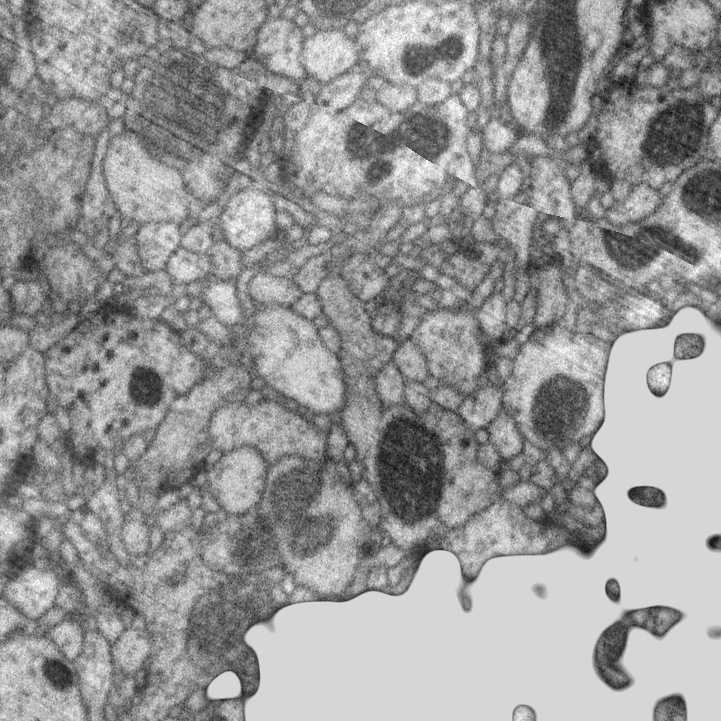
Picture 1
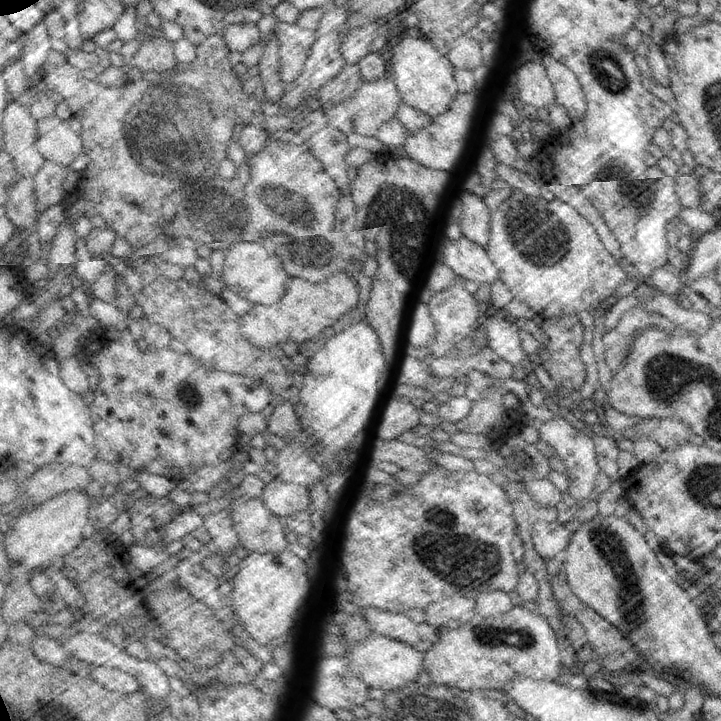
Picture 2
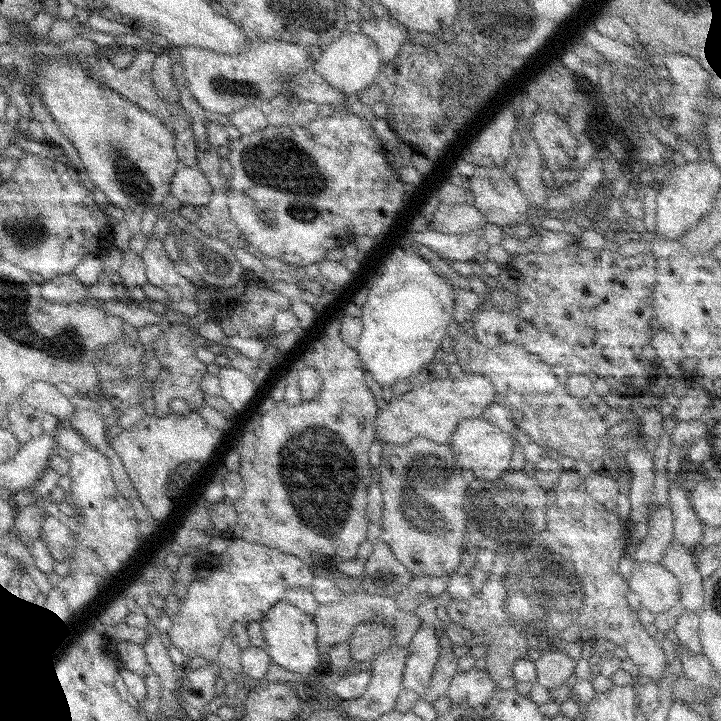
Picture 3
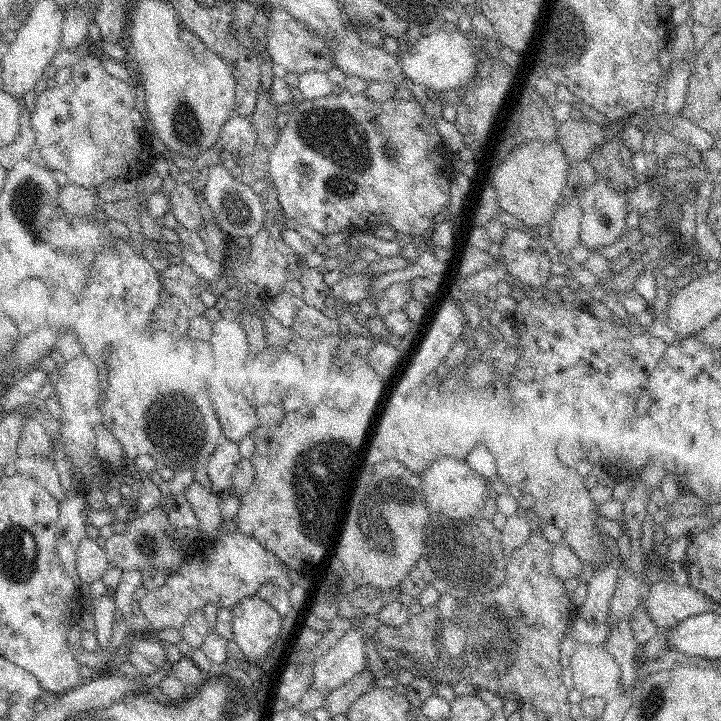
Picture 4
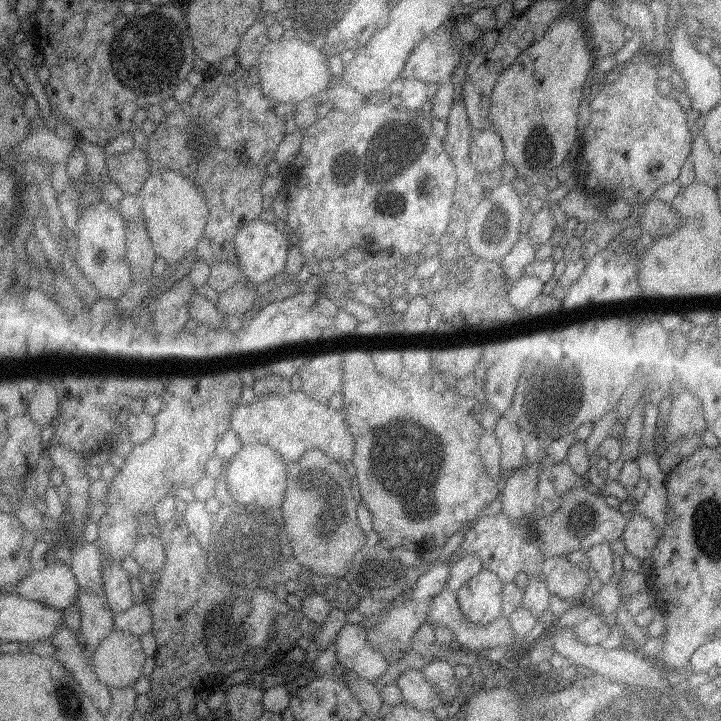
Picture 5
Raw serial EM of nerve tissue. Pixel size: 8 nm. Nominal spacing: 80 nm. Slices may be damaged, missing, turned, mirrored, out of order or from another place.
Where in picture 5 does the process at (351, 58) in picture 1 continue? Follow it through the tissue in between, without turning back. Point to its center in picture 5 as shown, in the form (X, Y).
(292, 70)

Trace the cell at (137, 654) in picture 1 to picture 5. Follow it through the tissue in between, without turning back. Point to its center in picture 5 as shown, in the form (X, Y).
(119, 661)

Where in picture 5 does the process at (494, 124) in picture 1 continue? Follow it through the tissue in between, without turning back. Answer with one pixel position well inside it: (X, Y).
(488, 154)

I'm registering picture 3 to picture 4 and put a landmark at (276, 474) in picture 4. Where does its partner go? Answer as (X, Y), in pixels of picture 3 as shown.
(267, 478)

